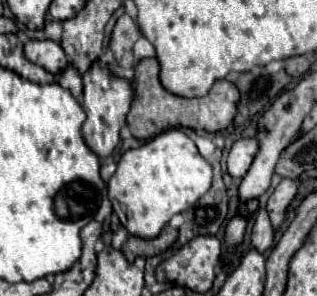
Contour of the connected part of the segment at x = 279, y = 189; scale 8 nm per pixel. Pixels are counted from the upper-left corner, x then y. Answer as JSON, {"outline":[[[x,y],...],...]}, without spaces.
{"outline":[[[283,179],[271,193],[265,209],[269,213],[269,219],[271,219],[271,225],[275,231],[281,227],[281,223],[285,219],[285,209],[291,203],[291,199],[295,197],[295,193],[297,193],[297,183],[293,179]]]}

